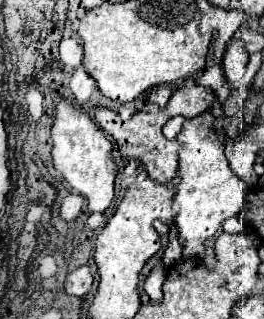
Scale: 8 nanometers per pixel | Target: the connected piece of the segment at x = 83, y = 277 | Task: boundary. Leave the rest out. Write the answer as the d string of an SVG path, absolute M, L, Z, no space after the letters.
M84 265L66 277L64 291L74 297L84 297L90 291L90 285L92 285L92 273L90 273L90 267Z

